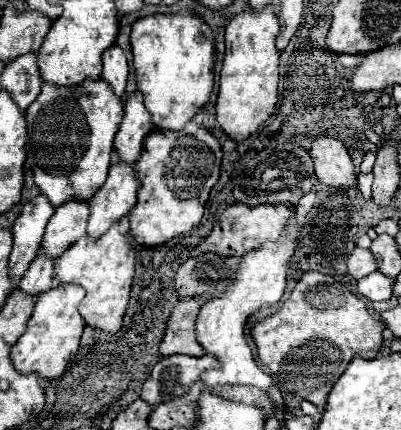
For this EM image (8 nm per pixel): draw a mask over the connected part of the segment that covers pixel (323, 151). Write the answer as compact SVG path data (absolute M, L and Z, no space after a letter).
M317 137L311 143L311 159L315 163L315 175L329 187L355 187L357 175L353 161L343 141L335 137Z

